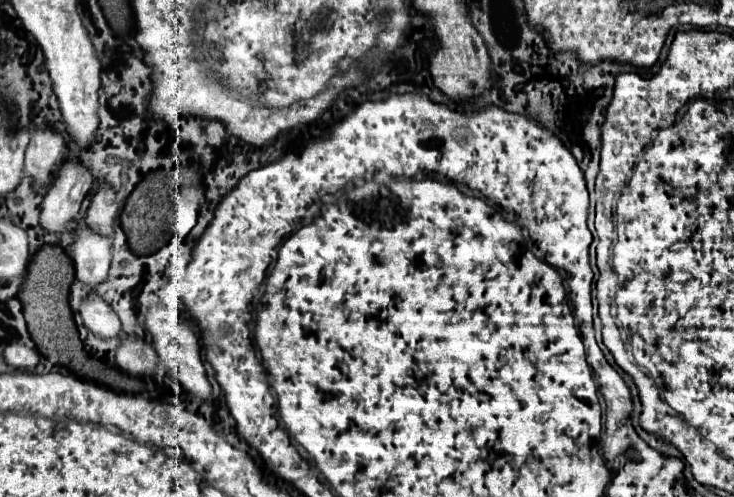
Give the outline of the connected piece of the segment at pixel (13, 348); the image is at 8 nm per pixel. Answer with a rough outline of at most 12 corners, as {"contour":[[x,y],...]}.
{"contour":[[22,343],[6,345],[4,359],[12,369],[34,369],[36,349]]}

